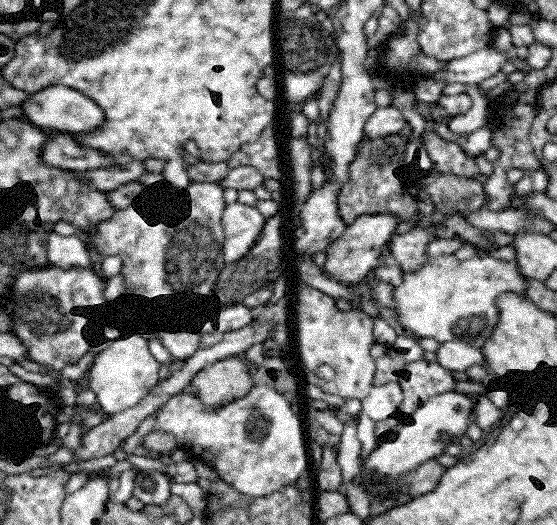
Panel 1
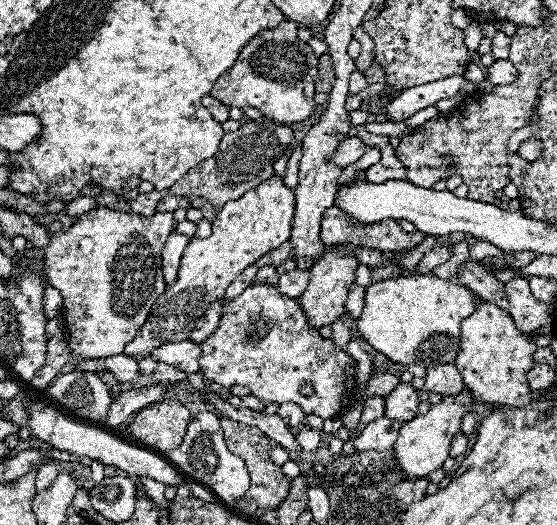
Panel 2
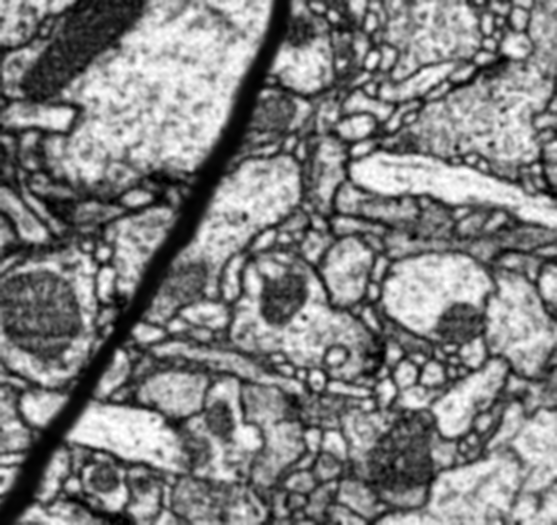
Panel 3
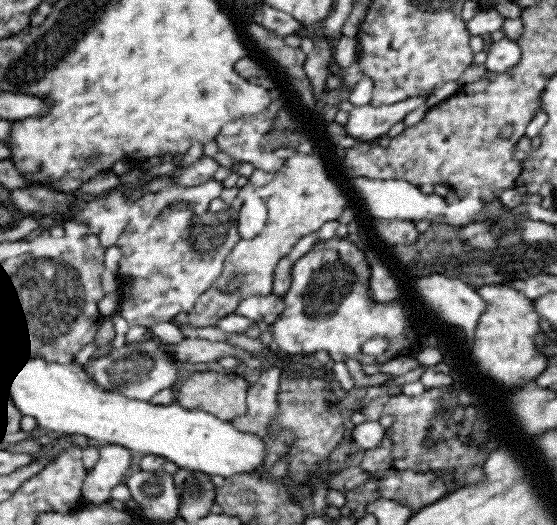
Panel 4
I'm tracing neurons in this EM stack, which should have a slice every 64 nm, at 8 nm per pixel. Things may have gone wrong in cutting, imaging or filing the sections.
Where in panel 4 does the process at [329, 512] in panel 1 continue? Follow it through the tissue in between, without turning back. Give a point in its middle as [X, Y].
[417, 491]

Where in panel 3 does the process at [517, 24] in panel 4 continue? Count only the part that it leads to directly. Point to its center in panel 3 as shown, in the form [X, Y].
[519, 19]

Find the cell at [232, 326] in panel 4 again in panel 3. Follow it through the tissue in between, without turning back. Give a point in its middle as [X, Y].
[176, 327]

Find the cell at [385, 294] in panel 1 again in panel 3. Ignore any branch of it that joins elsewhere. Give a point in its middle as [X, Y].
[381, 269]

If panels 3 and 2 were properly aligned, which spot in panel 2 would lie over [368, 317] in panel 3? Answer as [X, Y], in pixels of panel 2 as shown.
[339, 344]

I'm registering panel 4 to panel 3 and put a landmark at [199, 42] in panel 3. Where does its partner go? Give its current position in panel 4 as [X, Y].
[178, 24]

